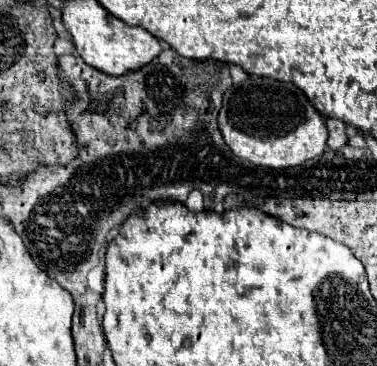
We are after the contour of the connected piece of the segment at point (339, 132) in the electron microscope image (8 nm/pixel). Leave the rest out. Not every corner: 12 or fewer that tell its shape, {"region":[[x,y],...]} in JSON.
{"region":[[328,118],[328,148],[340,150],[348,140],[346,124]]}

